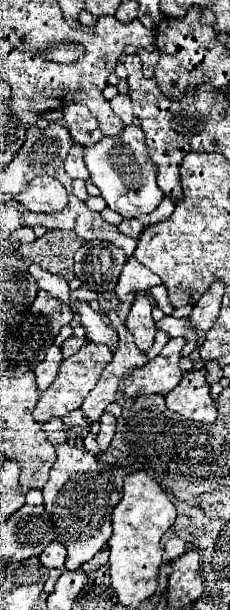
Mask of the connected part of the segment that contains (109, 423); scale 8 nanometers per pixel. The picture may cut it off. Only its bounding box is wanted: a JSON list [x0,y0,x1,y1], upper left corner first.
[97,413,115,453]

